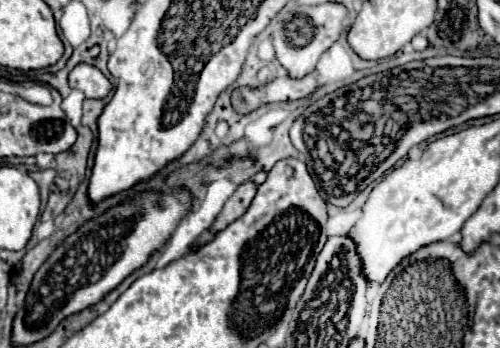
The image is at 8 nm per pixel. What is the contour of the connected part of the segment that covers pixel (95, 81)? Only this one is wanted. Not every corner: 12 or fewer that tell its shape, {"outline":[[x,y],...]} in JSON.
{"outline":[[90,64],[70,72],[70,88],[106,98],[110,80]]}

